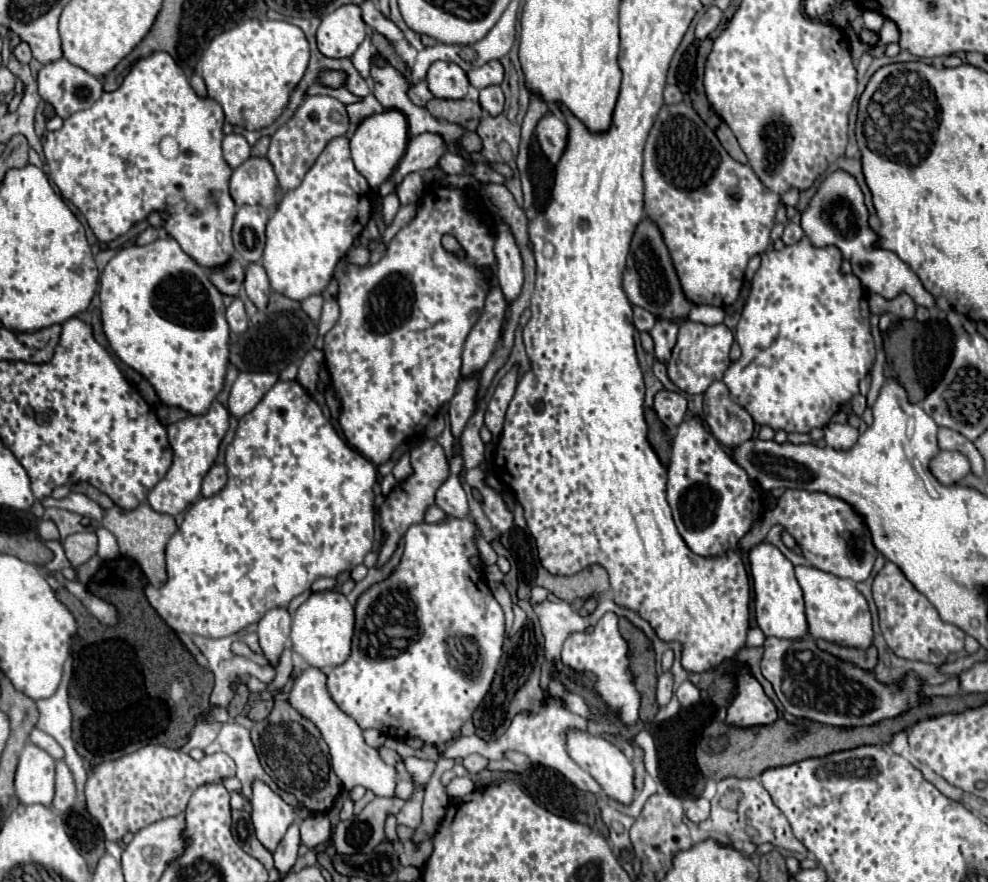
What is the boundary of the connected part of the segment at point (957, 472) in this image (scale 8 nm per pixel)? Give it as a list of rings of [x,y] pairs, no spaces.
[[[940,451],[930,461],[930,471],[942,485],[954,485],[970,473],[970,463],[958,451]]]

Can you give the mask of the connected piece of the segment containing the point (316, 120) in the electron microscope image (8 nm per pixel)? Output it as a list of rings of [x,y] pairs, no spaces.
[[[326,95],[308,97],[300,105],[300,109],[294,113],[294,117],[272,135],[266,157],[270,159],[270,165],[274,167],[278,187],[284,193],[296,189],[300,185],[300,181],[304,179],[306,171],[312,167],[314,159],[324,149],[324,145],[330,139],[344,135],[346,131],[348,131],[348,115],[346,115],[346,107],[338,99],[332,99]]]

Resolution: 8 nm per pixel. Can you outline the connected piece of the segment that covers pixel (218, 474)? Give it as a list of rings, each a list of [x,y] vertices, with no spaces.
[[[216,463],[204,475],[204,481],[202,481],[202,497],[210,497],[210,495],[218,493],[224,485],[226,485],[226,467]]]

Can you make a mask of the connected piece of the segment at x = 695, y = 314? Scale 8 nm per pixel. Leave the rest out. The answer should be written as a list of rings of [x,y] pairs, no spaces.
[[[694,305],[688,319],[704,323],[704,325],[718,325],[724,321],[724,309],[722,307],[712,307],[712,305]]]

